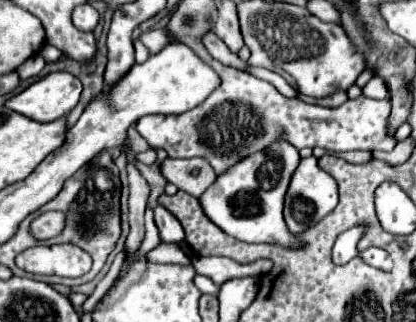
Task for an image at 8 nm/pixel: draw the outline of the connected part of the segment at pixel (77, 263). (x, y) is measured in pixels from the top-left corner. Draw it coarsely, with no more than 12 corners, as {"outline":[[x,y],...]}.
{"outline":[[39,245],[17,267],[41,275],[81,277],[91,257],[75,245]]}

